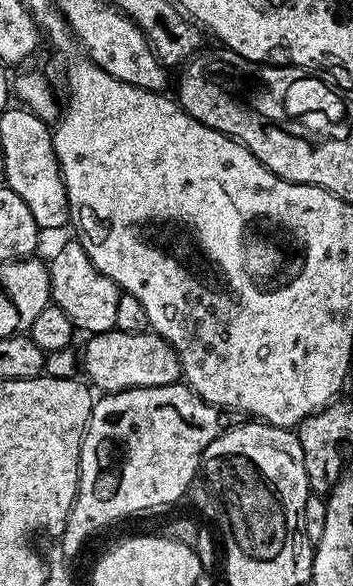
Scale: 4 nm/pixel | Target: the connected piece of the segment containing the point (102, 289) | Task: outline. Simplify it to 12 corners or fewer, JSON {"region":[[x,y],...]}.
{"region":[[80,241],[48,259],[52,305],[78,331],[115,327],[122,291]]}

